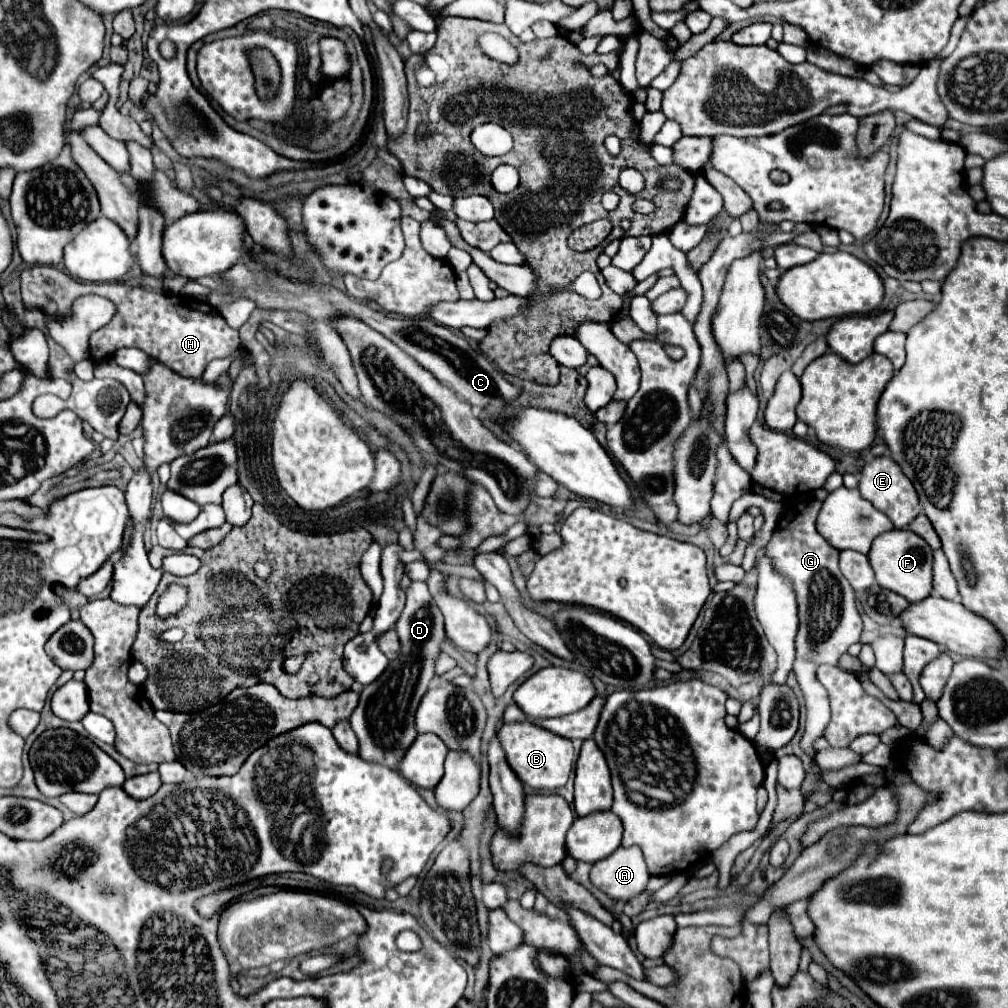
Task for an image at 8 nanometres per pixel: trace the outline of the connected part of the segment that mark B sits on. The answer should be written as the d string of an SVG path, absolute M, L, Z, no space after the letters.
M529 722L503 724L497 732L497 738L505 750L507 764L511 764L511 770L515 770L521 782L527 784L529 788L553 790L553 788L563 788L567 784L569 774L573 770L573 758L575 758L571 740L565 740Z

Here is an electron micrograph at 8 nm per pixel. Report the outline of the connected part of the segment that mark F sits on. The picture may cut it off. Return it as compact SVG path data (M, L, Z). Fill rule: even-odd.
M891 530L883 532L873 540L869 562L875 572L875 580L879 586L899 592L903 598L907 598L911 604L921 602L931 594L931 564L933 564L933 552L931 546L909 530Z

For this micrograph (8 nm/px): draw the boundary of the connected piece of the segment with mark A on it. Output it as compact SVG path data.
M619 846L611 856L607 856L607 860L593 864L589 878L593 886L609 898L627 902L645 890L651 874L647 872L643 854L637 846Z

